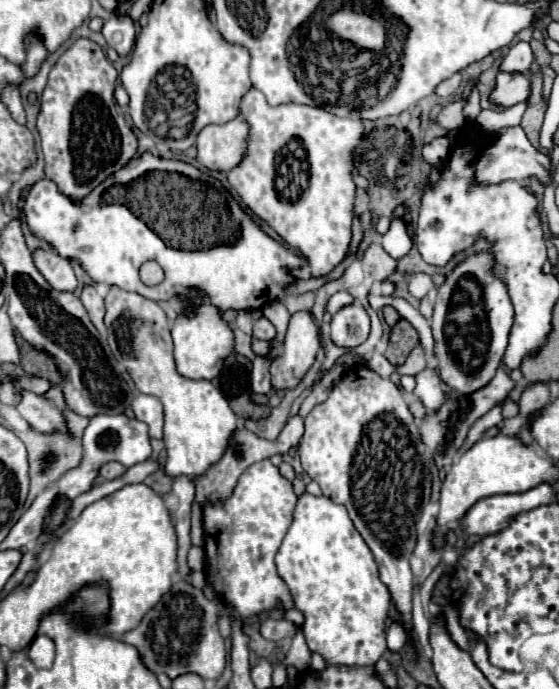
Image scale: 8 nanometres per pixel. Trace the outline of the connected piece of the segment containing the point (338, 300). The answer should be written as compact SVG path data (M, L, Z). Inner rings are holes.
M339 291L339 293L335 293L335 295L331 295L331 297L329 297L325 311L329 311L331 315L335 315L341 307L345 307L345 305L349 305L349 303L353 303L353 297L351 297L349 293Z

